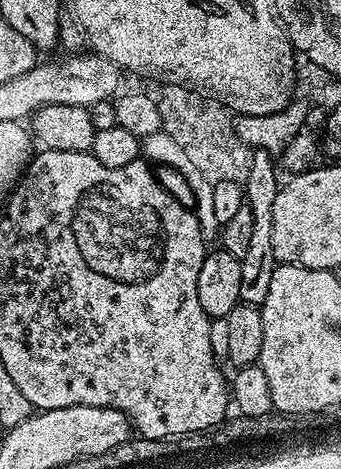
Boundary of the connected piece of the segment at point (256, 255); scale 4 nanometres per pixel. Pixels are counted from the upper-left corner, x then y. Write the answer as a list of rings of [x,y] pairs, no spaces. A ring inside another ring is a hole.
[[[253,151],[252,165],[247,178],[242,181],[246,206],[254,214],[254,230],[251,231],[250,246],[246,254],[240,259],[242,266],[242,290],[240,291],[241,304],[255,304],[257,306],[266,302],[266,294],[270,294],[270,278],[274,278],[274,270],[278,261],[274,258],[274,242],[270,242],[274,222],[272,221],[272,207],[274,198],[280,193],[281,181],[276,180],[277,162],[271,155],[263,151]]]

